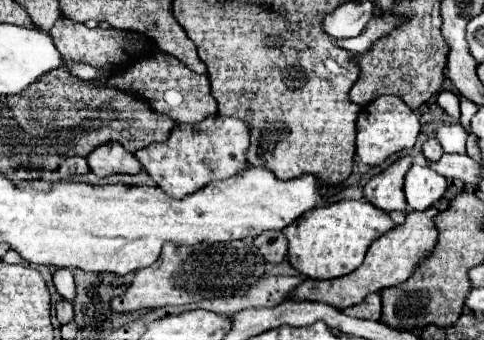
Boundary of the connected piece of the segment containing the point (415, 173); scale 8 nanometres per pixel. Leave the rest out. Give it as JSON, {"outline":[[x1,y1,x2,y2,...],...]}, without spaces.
{"outline":[[414,163,404,179,406,203,414,211,424,211,432,207,446,191,446,179,432,171,428,165]]}

